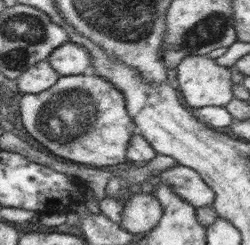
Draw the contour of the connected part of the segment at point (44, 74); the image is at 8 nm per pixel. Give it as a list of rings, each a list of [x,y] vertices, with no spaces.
[[[47,60],[38,61],[16,78],[16,86],[24,95],[39,94],[54,86],[60,77]]]

